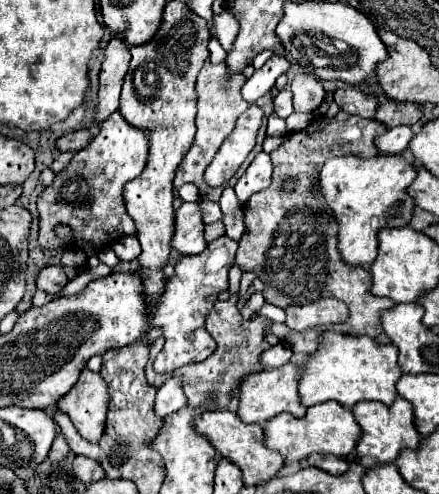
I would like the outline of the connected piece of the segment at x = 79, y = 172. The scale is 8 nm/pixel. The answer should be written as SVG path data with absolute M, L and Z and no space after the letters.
M121 112L111 114L111 118L107 118L101 124L101 130L99 130L97 138L93 138L87 148L75 152L69 166L63 172L59 172L55 176L55 182L49 188L45 188L41 192L41 196L37 198L39 220L41 220L41 224L39 224L39 244L43 248L57 248L59 244L69 244L69 242L61 242L59 238L55 238L53 228L57 226L57 222L67 224L67 226L73 228L77 244L91 242L97 248L99 246L111 246L117 238L127 236L127 234L135 234L135 224L131 222L131 216L125 210L123 188L125 188L127 182L135 180L143 172L143 168L147 164L147 150L149 150L149 134L145 130L141 130L141 128L131 126L121 116Z

